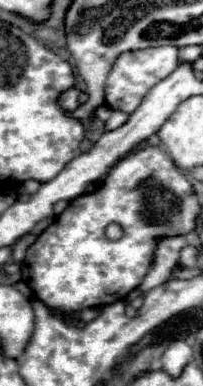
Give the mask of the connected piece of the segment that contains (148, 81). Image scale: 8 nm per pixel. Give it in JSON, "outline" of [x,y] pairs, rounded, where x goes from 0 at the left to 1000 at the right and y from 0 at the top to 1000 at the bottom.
{"outline":[[[734,122],[734,127],[695,127],[695,132],[635,132],[606,137],[517,215],[517,256],[537,277],[576,277],[616,293],[645,293],[685,277],[685,267],[704,262],[714,241],[773,220],[783,210],[803,210],[833,189],[852,189],[852,179],[872,179],[872,122]]]}

